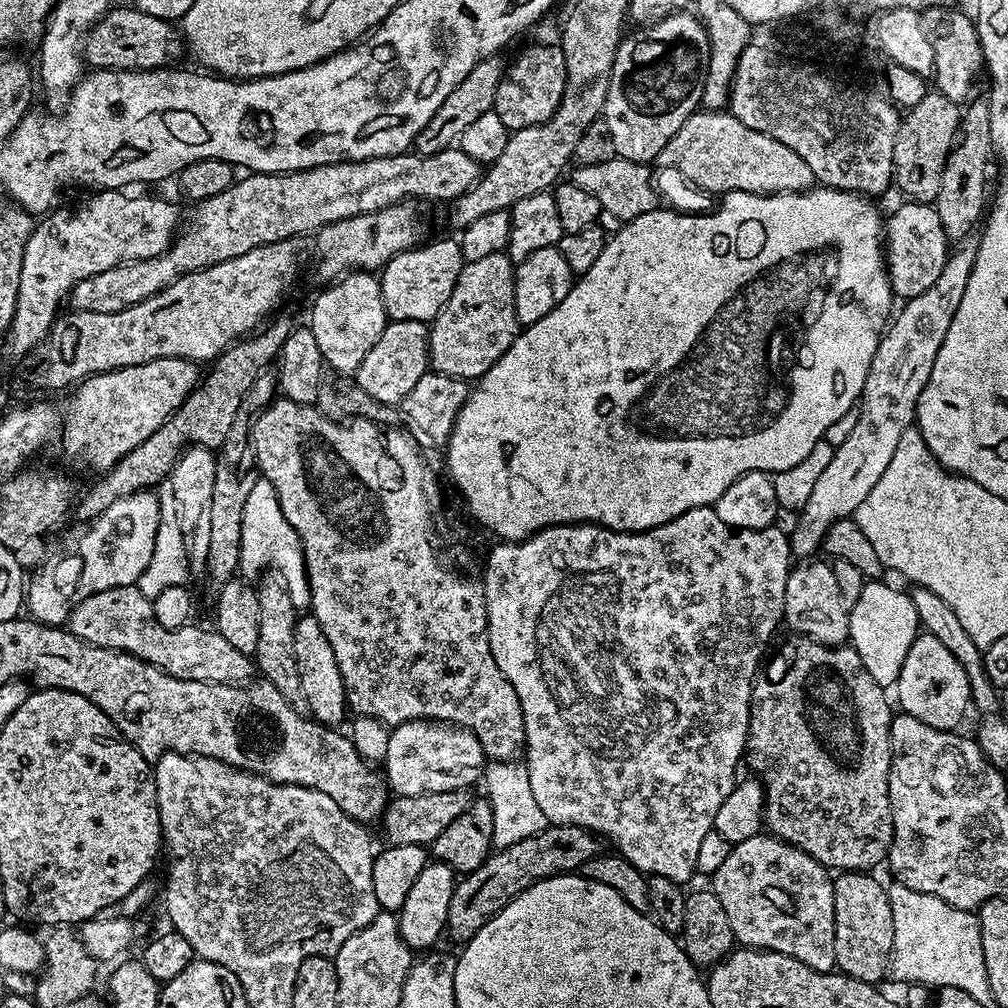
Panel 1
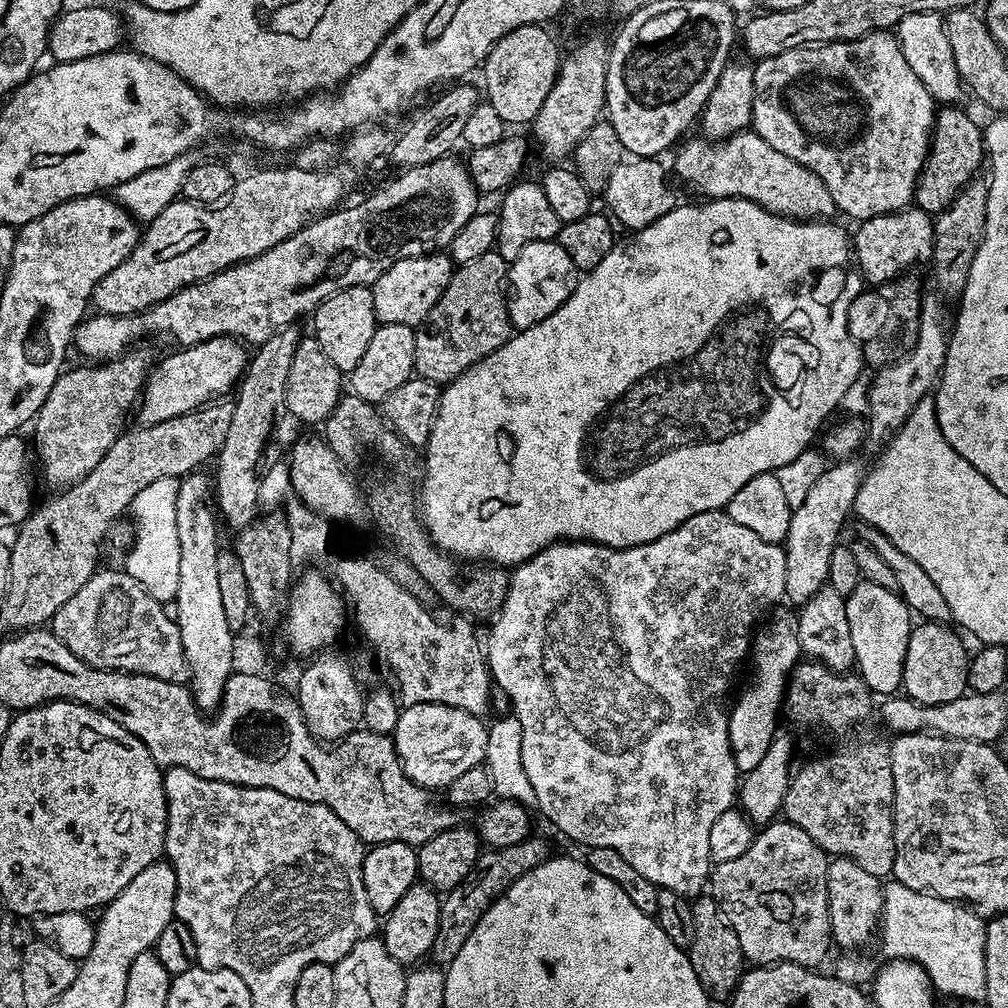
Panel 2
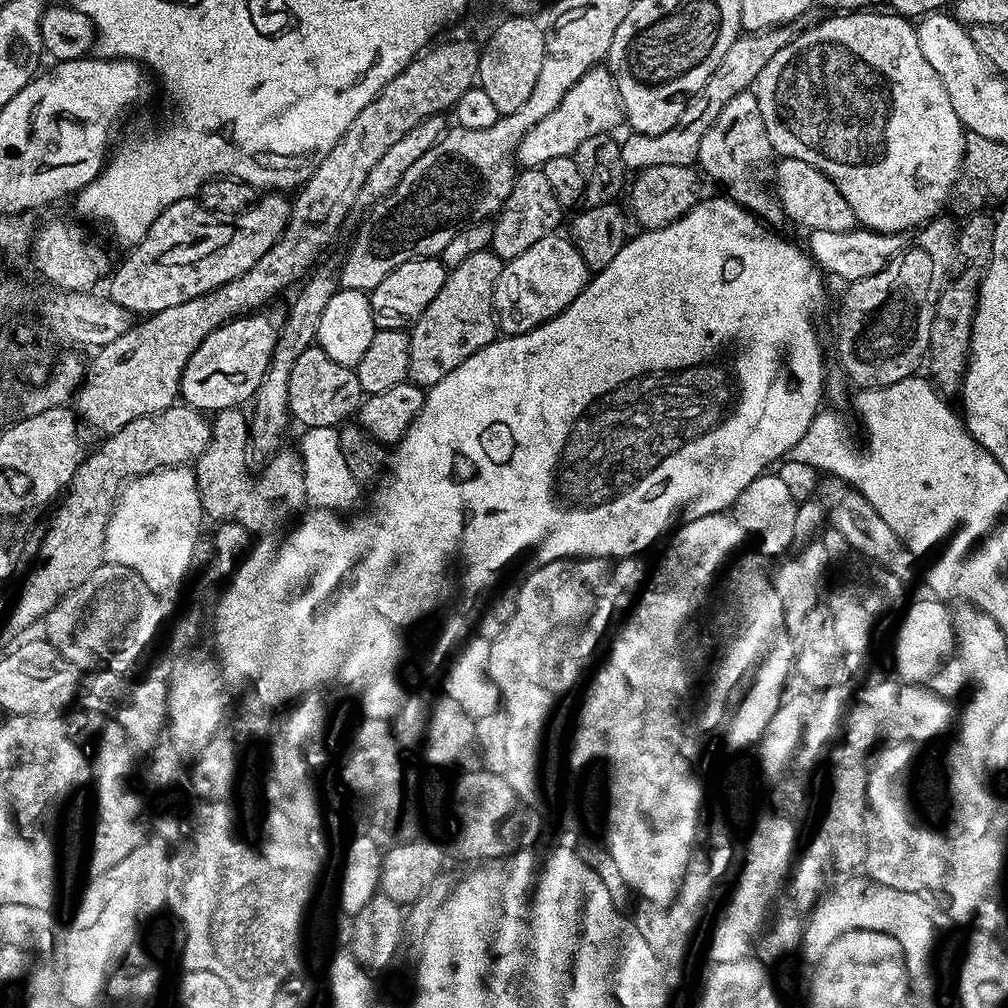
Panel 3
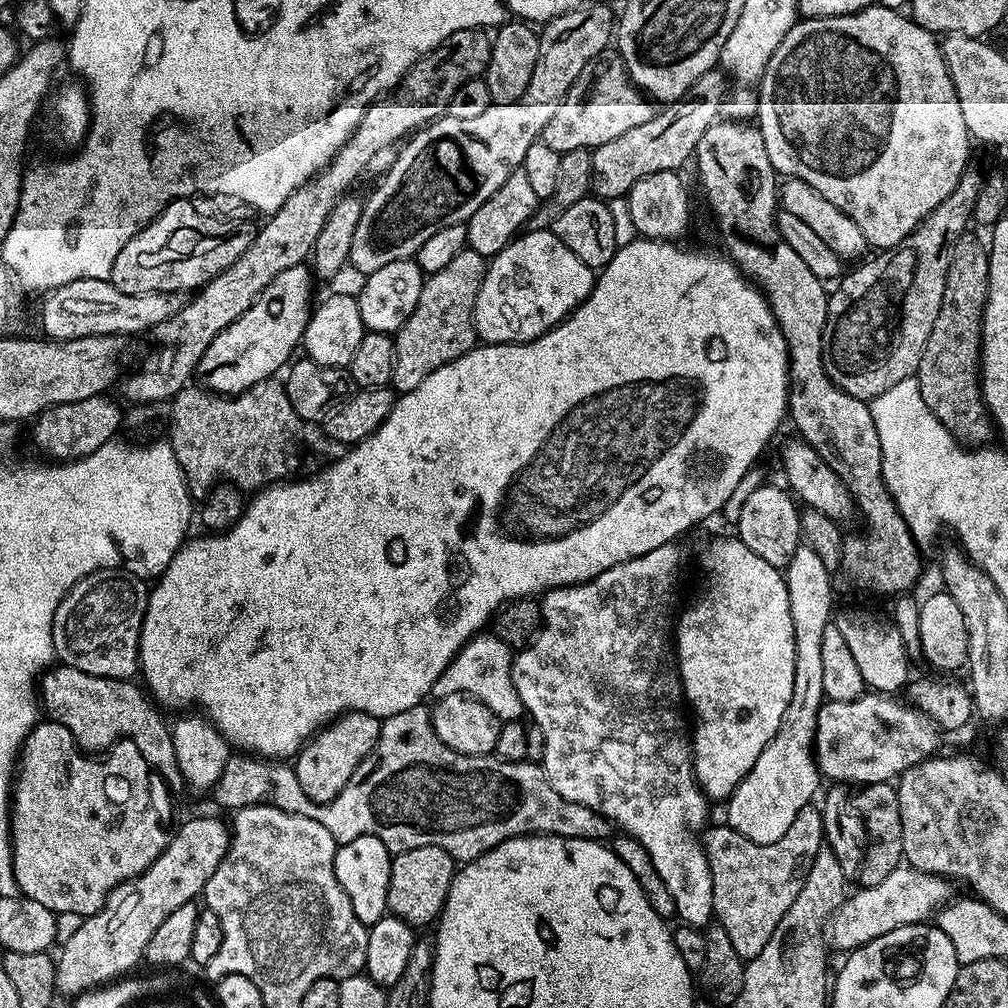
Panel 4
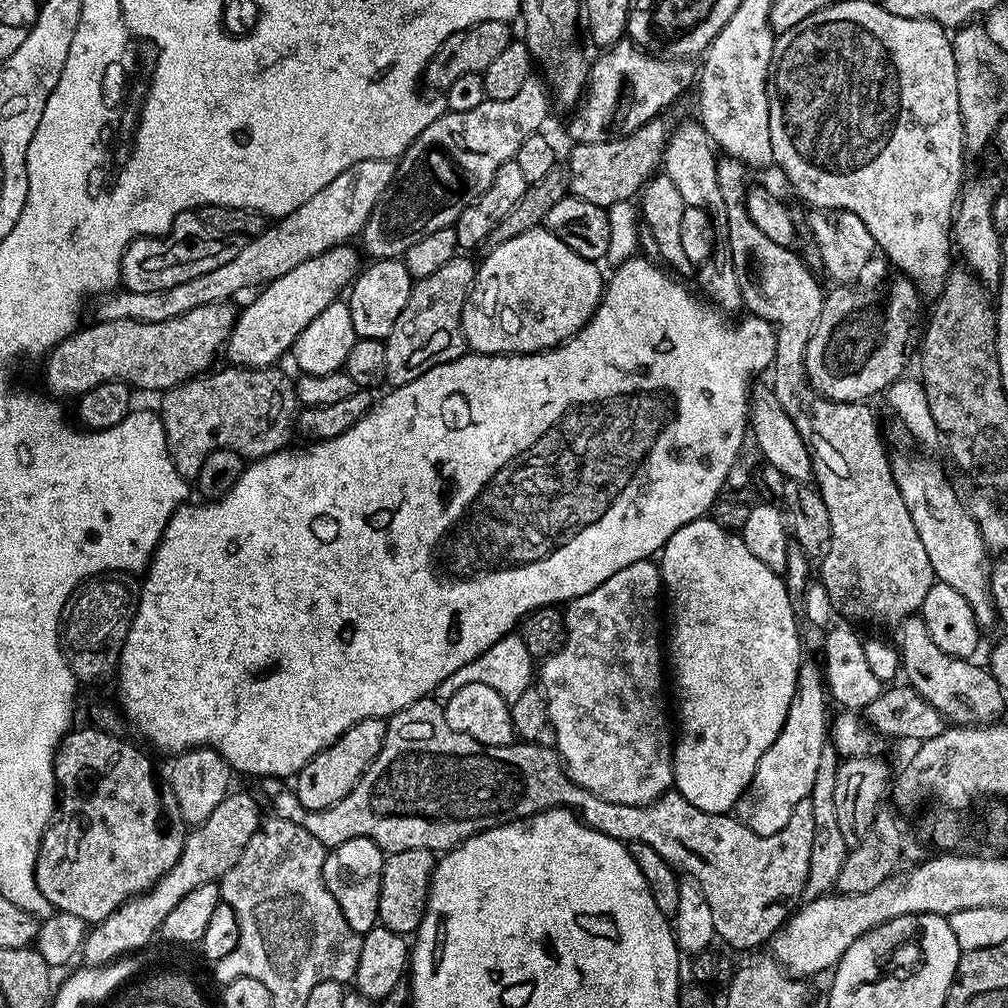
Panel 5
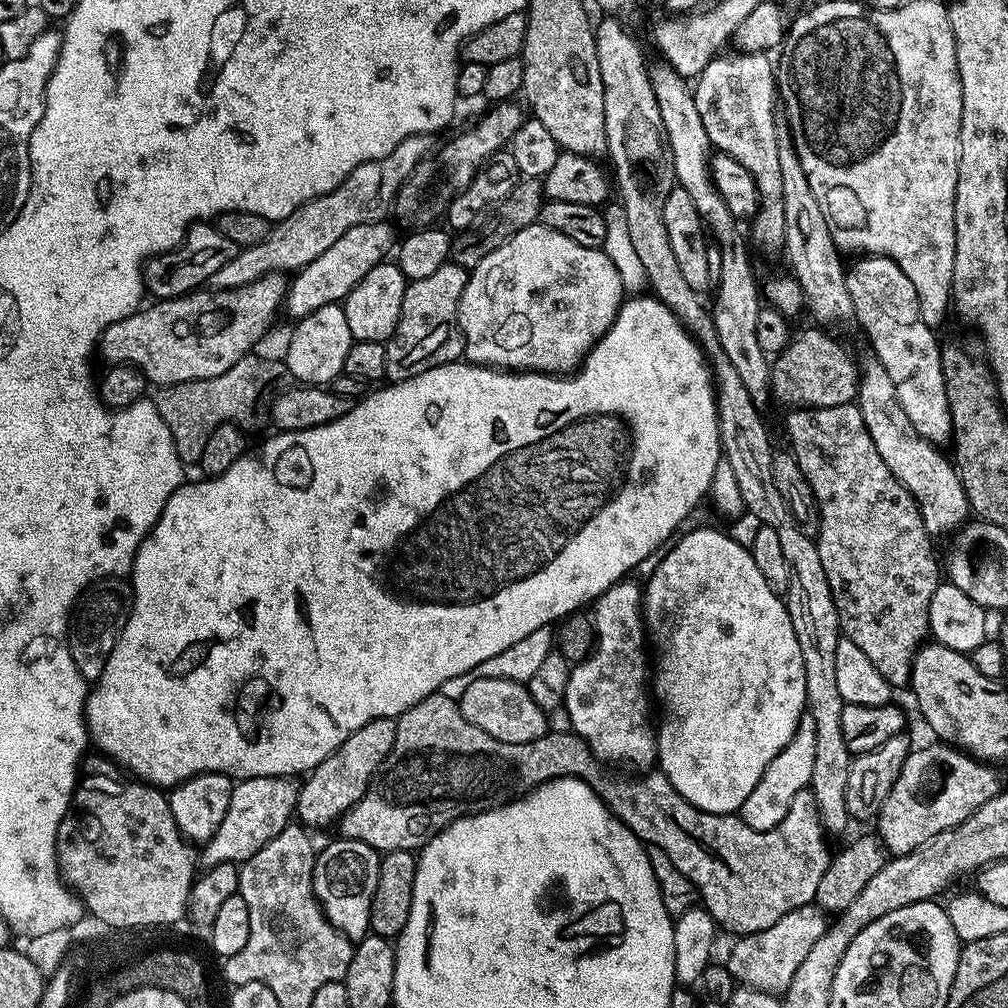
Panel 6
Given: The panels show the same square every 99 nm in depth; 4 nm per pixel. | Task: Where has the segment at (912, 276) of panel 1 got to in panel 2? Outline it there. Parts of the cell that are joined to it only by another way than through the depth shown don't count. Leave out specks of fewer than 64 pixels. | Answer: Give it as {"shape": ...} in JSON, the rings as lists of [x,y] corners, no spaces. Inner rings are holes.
{"shape":[[[909,206],[903,212],[891,212],[863,221],[850,240],[850,252],[854,264],[869,285],[884,284],[909,271],[911,264],[919,260],[932,260],[934,220],[918,206]]]}

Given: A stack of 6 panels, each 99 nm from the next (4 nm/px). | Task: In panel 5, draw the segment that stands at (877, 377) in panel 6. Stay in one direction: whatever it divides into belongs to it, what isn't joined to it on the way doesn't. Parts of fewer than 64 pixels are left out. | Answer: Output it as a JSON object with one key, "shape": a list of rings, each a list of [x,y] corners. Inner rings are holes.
{"shape":[[[896,455],[891,461],[894,482],[902,494],[902,502],[906,502],[910,510],[910,518],[914,518],[914,530],[918,530],[918,538],[922,538],[936,580],[958,590],[958,594],[970,602],[980,628],[987,630],[992,623],[997,623],[998,613],[992,597],[990,549],[984,543],[975,515],[960,501],[951,478],[934,461]]]}

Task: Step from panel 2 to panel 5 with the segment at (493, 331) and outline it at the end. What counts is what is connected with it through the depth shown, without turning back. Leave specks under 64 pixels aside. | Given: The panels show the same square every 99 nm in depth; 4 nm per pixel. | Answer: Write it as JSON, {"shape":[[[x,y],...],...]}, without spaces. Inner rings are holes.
{"shape":[[[457,254],[446,266],[434,270],[426,278],[415,281],[410,290],[410,302],[398,314],[394,330],[384,341],[386,350],[387,383],[395,386],[414,382],[426,370],[442,366],[465,355],[464,331],[460,329],[460,319],[468,291],[476,277],[477,265],[467,260],[467,255]]]}

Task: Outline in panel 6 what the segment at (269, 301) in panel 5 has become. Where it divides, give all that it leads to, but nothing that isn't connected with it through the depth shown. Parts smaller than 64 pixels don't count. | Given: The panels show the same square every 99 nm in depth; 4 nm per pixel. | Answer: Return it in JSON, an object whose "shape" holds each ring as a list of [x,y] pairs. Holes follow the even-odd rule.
{"shape":[[[387,219],[371,220],[368,224],[354,226],[354,230],[346,230],[330,250],[322,250],[314,262],[310,262],[305,268],[299,269],[291,277],[288,294],[286,297],[286,312],[292,318],[309,316],[327,304],[340,304],[374,270],[374,266],[385,263],[389,259],[390,253],[397,247],[397,229],[391,223],[387,224]]]}

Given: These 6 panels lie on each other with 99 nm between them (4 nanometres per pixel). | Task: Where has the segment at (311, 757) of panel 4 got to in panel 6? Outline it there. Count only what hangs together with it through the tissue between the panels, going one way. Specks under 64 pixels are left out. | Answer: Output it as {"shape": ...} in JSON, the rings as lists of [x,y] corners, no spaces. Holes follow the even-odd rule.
{"shape":[[[392,718],[371,720],[362,726],[362,730],[354,730],[354,734],[350,734],[350,738],[346,738],[346,742],[342,742],[342,746],[330,754],[330,758],[323,760],[303,777],[304,785],[301,783],[296,793],[295,815],[298,820],[300,816],[299,823],[309,829],[335,825],[359,802],[362,794],[366,794],[372,775],[390,754],[395,737],[396,720]]]}

